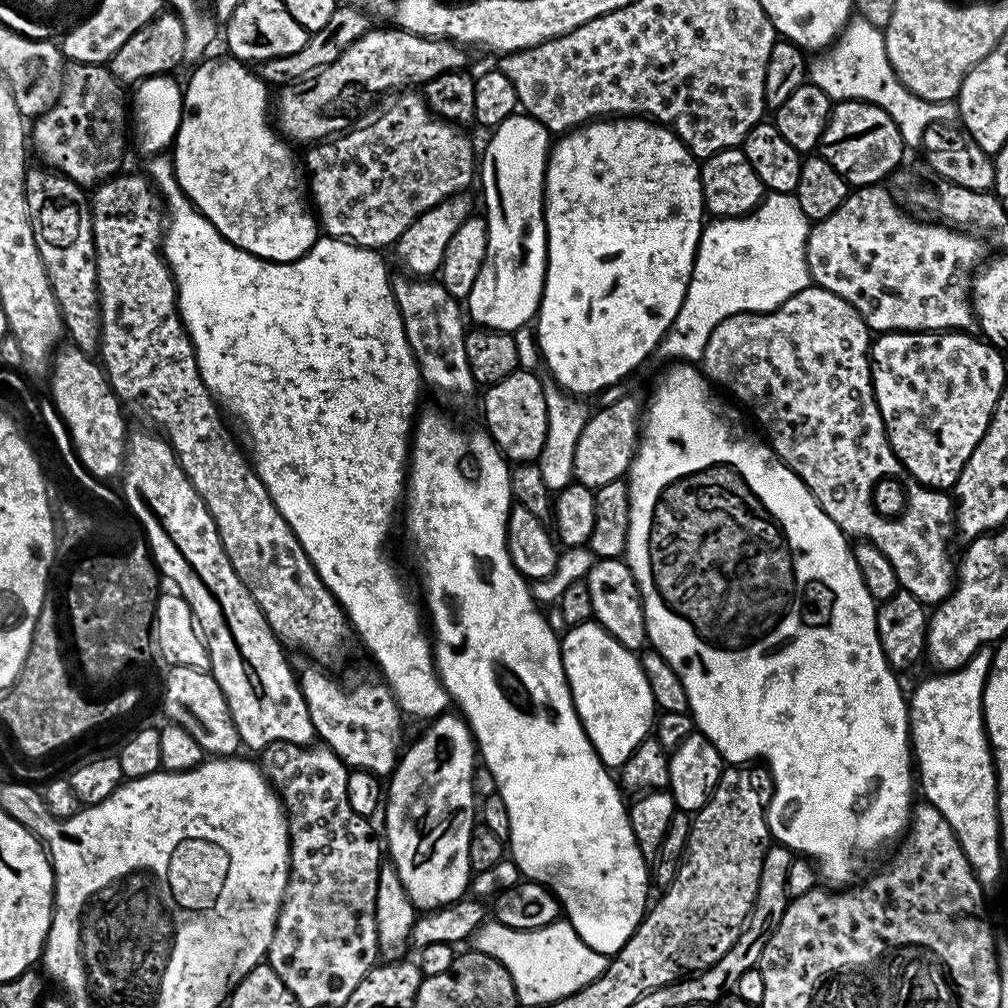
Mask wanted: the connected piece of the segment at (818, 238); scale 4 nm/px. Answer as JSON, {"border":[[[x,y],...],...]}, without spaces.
{"border":[[[856,186],[849,192],[852,193],[840,205],[837,203],[825,220],[817,219],[808,229],[806,262],[811,283],[845,300],[876,334],[971,329],[974,313],[970,289],[984,252],[981,241],[967,231],[933,226],[909,214],[884,186]]]}

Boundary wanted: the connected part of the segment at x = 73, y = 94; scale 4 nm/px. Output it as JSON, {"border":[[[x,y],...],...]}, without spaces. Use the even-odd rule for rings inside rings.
{"border":[[[69,63],[63,73],[63,84],[56,104],[35,121],[30,128],[31,147],[40,151],[40,156],[49,169],[55,170],[67,180],[73,180],[85,190],[95,189],[112,179],[124,164],[124,151],[130,144],[130,104],[124,101],[125,85],[116,79],[111,67],[103,64]]]}

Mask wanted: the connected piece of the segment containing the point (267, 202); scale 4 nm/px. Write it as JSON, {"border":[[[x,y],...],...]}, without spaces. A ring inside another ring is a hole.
{"border":[[[228,54],[223,55],[216,56],[213,60],[205,58],[199,61],[193,67],[196,69],[193,70],[192,77],[188,80],[188,85],[186,83],[183,85],[184,115],[180,117],[180,128],[176,131],[176,139],[174,141],[176,180],[180,184],[183,194],[187,196],[188,201],[215,226],[218,234],[225,236],[231,244],[263,260],[273,260],[275,264],[289,264],[308,253],[318,239],[318,220],[314,215],[313,209],[310,207],[309,201],[306,199],[305,189],[302,187],[302,168],[298,163],[298,156],[296,160],[295,154],[290,150],[292,148],[289,141],[281,137],[271,119],[268,121],[269,85],[265,84],[259,75],[243,60],[237,60]]]}

